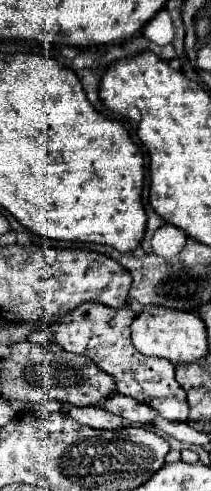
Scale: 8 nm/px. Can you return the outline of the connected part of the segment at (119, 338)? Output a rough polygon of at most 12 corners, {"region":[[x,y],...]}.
{"region":[[83,303],[45,327],[119,393],[187,421],[173,363],[131,343],[137,309]]}

